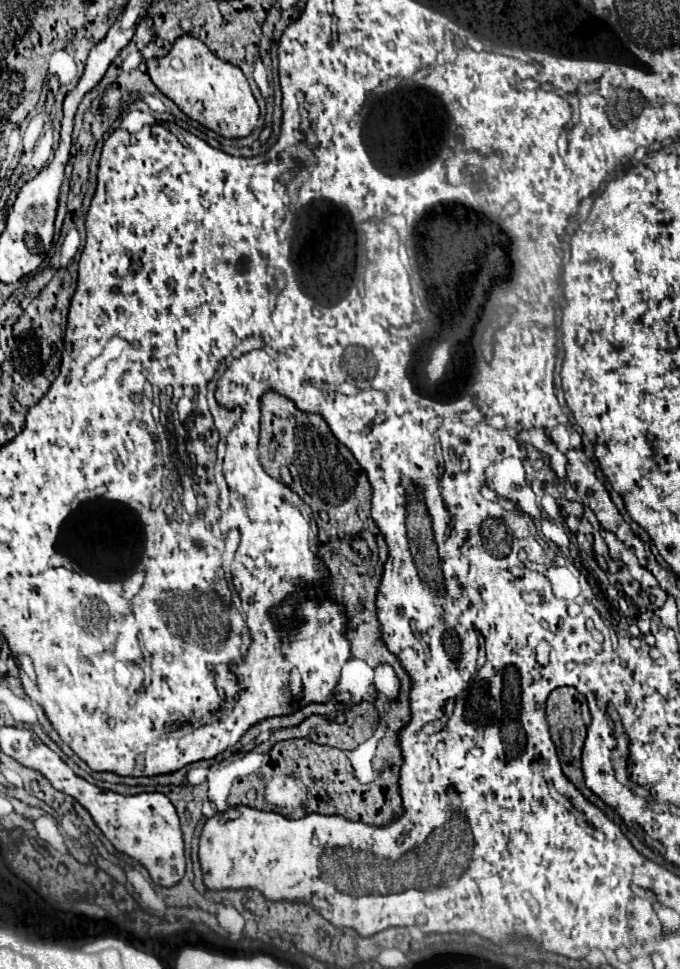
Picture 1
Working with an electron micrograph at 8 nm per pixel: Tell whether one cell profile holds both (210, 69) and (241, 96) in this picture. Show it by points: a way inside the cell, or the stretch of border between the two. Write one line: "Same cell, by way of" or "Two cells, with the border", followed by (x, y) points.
Same cell, by way of (222, 87)

